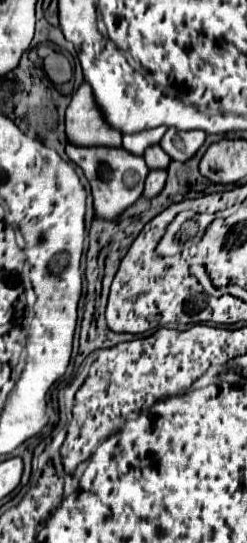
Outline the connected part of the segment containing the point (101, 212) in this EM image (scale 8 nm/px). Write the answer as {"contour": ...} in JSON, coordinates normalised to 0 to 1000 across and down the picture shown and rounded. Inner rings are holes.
{"contour":[[[271,265],[271,287],[344,317],[368,339],[385,401],[457,409],[474,398],[490,398],[522,379],[538,379],[571,365],[579,339],[603,320],[579,287],[522,284],[506,273],[425,273],[425,269],[320,273],[296,265]]]}

